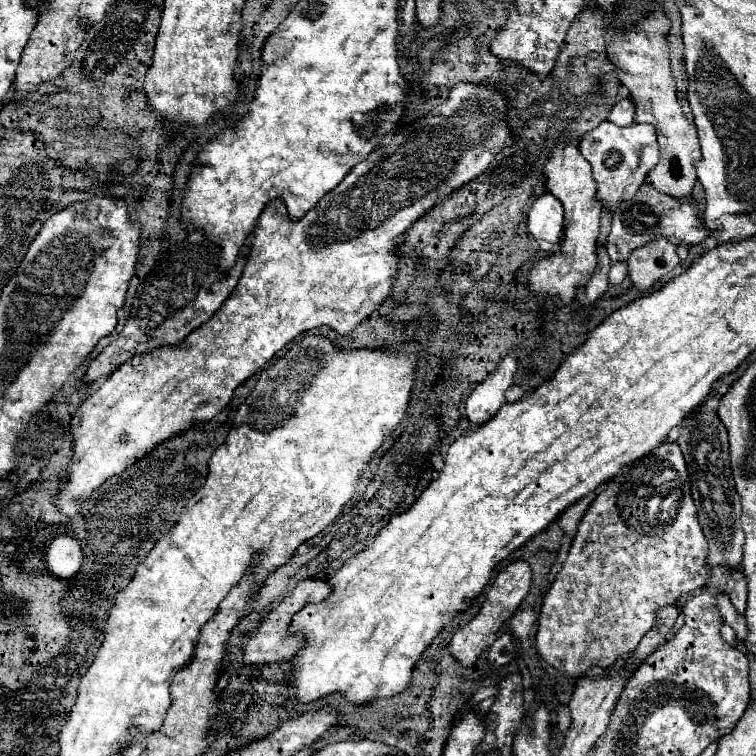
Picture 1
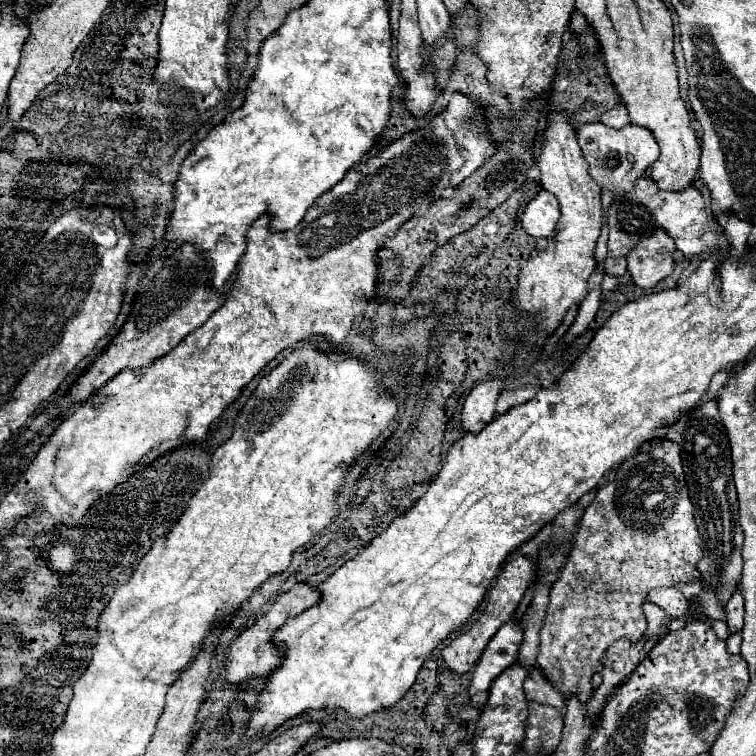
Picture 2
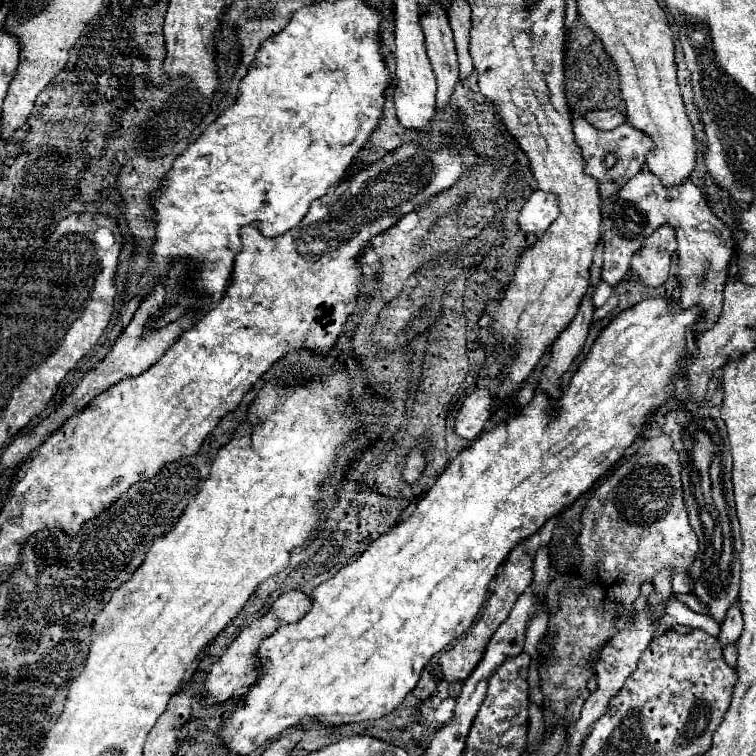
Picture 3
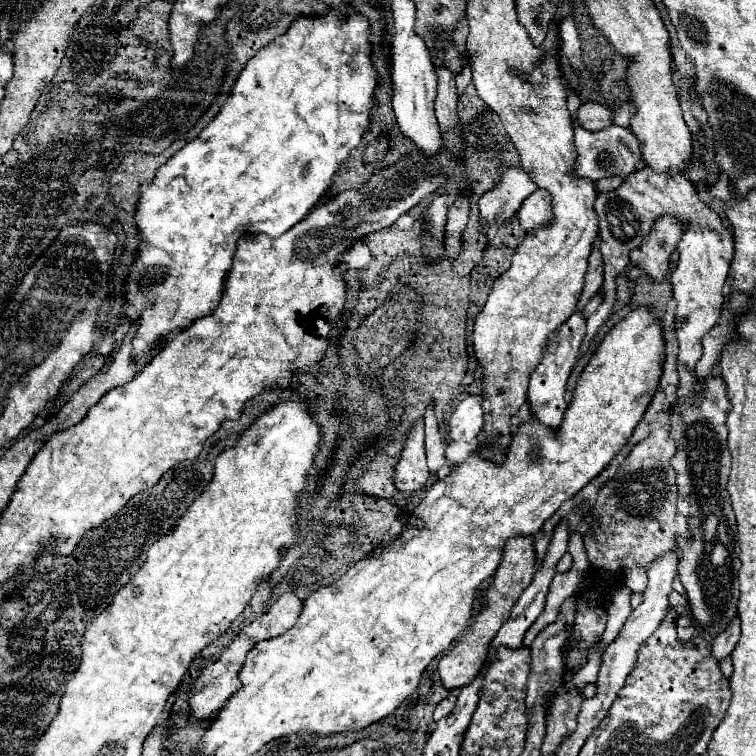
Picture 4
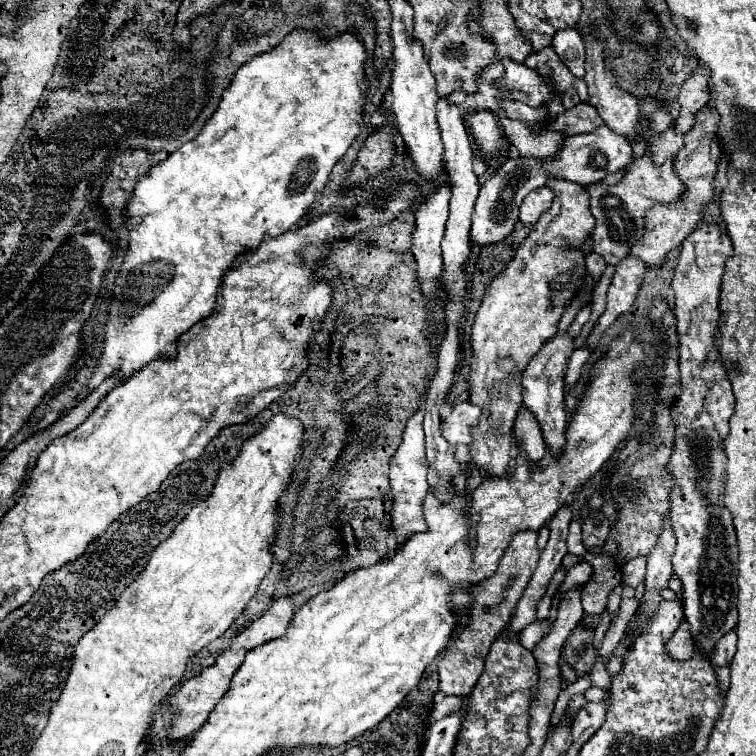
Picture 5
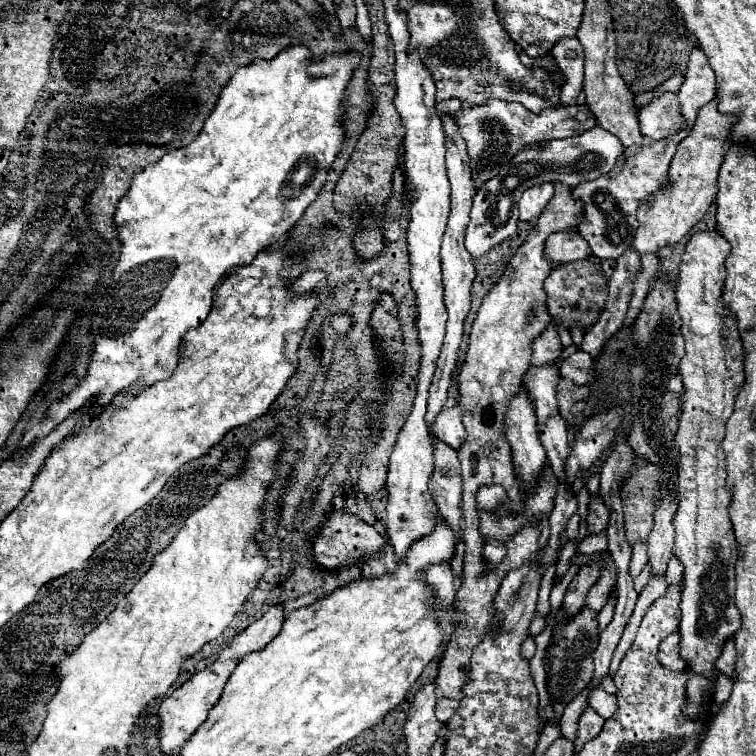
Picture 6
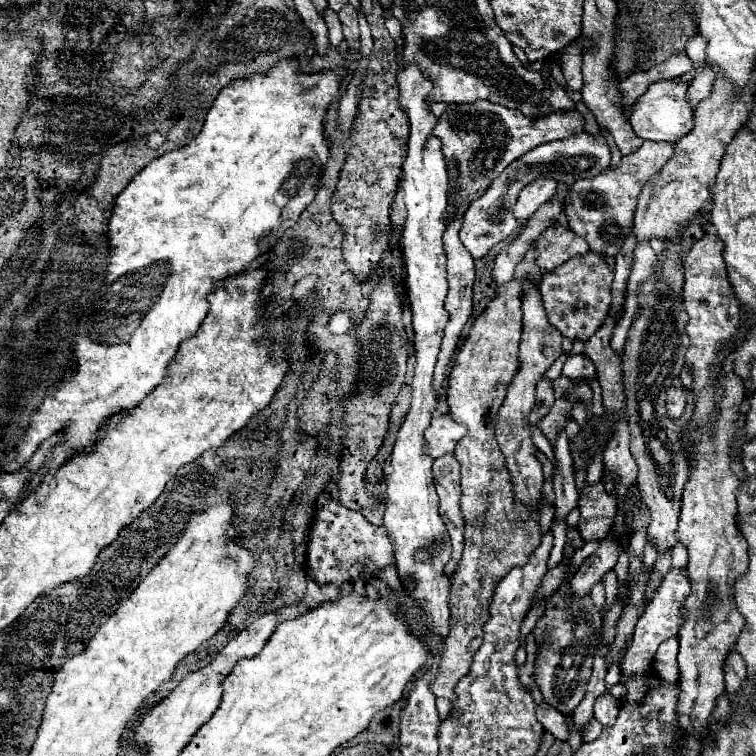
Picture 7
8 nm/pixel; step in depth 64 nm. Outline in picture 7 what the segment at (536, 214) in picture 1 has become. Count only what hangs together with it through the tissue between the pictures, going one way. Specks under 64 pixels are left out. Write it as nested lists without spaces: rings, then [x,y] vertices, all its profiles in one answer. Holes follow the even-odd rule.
[[[544,178],[524,186],[524,190],[518,196],[516,208],[514,208],[516,220],[520,220],[520,222],[528,220],[542,204],[552,200],[552,196],[556,194],[556,186],[558,184],[554,180],[544,180]]]

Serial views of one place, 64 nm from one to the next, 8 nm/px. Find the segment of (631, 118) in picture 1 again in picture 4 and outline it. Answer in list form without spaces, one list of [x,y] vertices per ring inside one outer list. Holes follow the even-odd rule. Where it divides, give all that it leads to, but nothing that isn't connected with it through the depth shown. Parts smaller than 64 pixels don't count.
[[[586,102],[578,110],[578,122],[588,130],[610,128],[614,124],[612,118],[614,118],[614,110],[596,102]]]

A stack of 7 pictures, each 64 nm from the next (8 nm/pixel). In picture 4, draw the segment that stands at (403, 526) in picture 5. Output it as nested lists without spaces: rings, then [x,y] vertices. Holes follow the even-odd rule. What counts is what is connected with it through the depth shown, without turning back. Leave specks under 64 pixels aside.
[[[416,420],[414,430],[406,438],[400,462],[396,466],[396,488],[404,494],[414,494],[428,480],[426,452],[424,452],[424,422]]]

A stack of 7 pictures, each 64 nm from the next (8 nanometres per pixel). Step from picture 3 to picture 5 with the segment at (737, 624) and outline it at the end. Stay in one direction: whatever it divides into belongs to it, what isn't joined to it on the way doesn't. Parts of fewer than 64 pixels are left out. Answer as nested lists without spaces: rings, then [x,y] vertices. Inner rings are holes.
[[[732,628],[732,632],[726,632],[716,642],[716,648],[714,648],[712,658],[710,658],[714,666],[728,666],[730,664],[730,660],[736,654],[736,640],[738,640],[738,634],[736,634],[736,628]]]

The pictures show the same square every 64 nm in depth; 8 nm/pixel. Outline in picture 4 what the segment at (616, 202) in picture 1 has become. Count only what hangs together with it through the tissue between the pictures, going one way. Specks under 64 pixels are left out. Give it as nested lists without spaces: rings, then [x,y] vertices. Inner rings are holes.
[[[574,94],[568,96],[568,109],[573,120],[574,144],[576,144],[576,152],[578,152],[576,176],[590,178],[590,180],[596,182],[596,180],[608,178],[608,176],[620,176],[624,180],[632,172],[636,172],[638,162],[642,160],[642,142],[634,136],[634,132],[630,132],[630,128],[612,126],[608,130],[600,130],[598,136],[596,136],[596,132],[588,132],[580,124],[575,123],[574,120],[578,112],[578,98]]]

